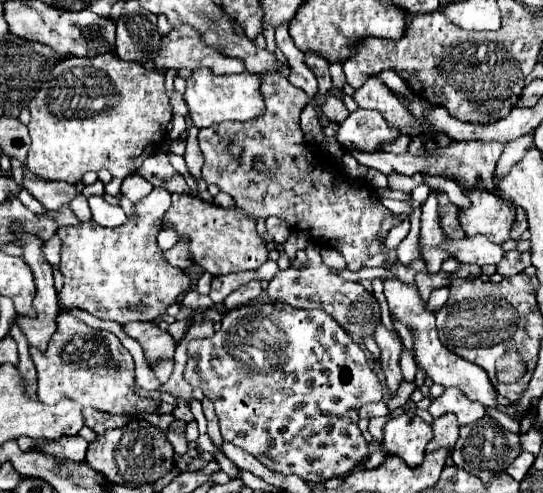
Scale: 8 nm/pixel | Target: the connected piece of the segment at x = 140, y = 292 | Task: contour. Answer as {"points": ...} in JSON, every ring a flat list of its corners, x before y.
{"points":[[153,188,151,194,135,202,135,216,127,218,125,224,117,228,103,228,89,222,69,228,57,228,57,236,61,238,61,264,59,270,65,276,65,286,59,294,59,306,65,308,81,308,89,314,115,320,119,324,127,324,133,320,155,320,157,316,165,314,169,304,175,304,191,286,191,280,185,276,183,270,173,268,169,274,169,264,163,260,161,250,157,246,157,232,161,230,161,218,165,216,171,204,171,194,163,188]]}

